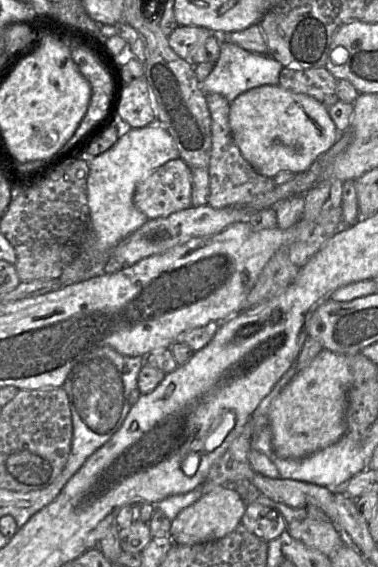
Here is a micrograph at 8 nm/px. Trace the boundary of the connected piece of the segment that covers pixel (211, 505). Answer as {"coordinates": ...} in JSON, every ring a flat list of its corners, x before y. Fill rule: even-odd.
{"coordinates":[[224,485,207,492,195,503,183,509,172,521,170,537,173,543,193,545,220,539,241,524,248,503,231,485]]}

